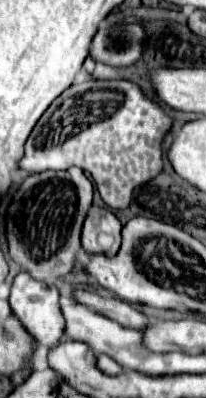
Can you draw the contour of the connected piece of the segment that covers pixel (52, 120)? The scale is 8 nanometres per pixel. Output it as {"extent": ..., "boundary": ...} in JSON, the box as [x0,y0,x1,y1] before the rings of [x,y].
{"extent":[20,79,172,209],"boundary":[[[92,79],[88,81],[88,87],[84,91],[80,87],[70,87],[48,107],[48,111],[40,117],[36,127],[32,129],[28,141],[26,141],[26,153],[20,161],[20,169],[24,171],[64,171],[70,167],[80,167],[82,171],[88,171],[100,191],[100,197],[104,203],[112,209],[126,209],[132,201],[132,193],[136,187],[152,181],[158,177],[164,169],[164,147],[162,141],[172,129],[172,119],[164,113],[164,109],[146,97],[146,93],[128,79],[116,79],[116,81],[104,81],[104,79]]]}

